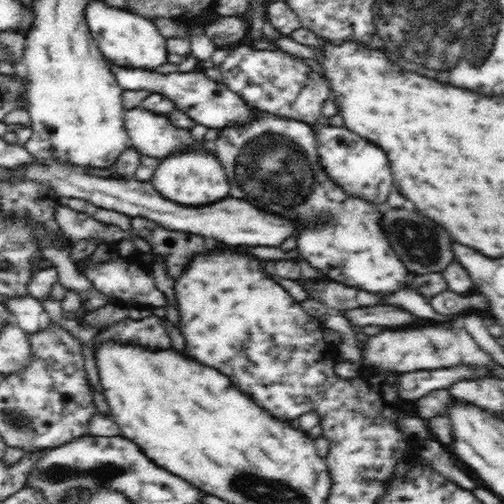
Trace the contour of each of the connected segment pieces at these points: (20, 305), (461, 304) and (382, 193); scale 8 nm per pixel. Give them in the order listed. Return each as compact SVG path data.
M33 296L5 297L4 304L16 317L17 325L28 334L46 330L52 323L50 314L44 309L41 301Z
M450 289L437 294L429 299L429 303L434 310L444 315L461 315L468 311L487 309L488 299L482 293L475 291L469 294L456 294Z
M314 125L316 130L316 143L319 153L320 164L323 165L324 171L332 176L332 180L336 180L336 184L344 188L348 195L363 196L366 200L384 208L388 194L394 190L394 182L392 182L392 170L390 170L390 162L388 156L382 148L378 148L376 144L368 142L366 138L360 138L358 134L350 132L348 128L338 128L338 126L322 126Z

